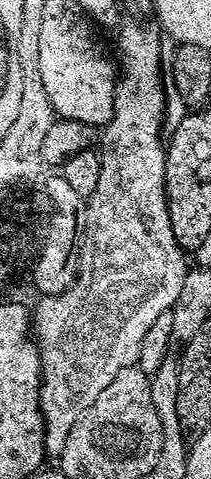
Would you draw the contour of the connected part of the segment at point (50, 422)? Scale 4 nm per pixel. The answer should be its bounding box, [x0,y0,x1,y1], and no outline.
[31,24,187,454]

